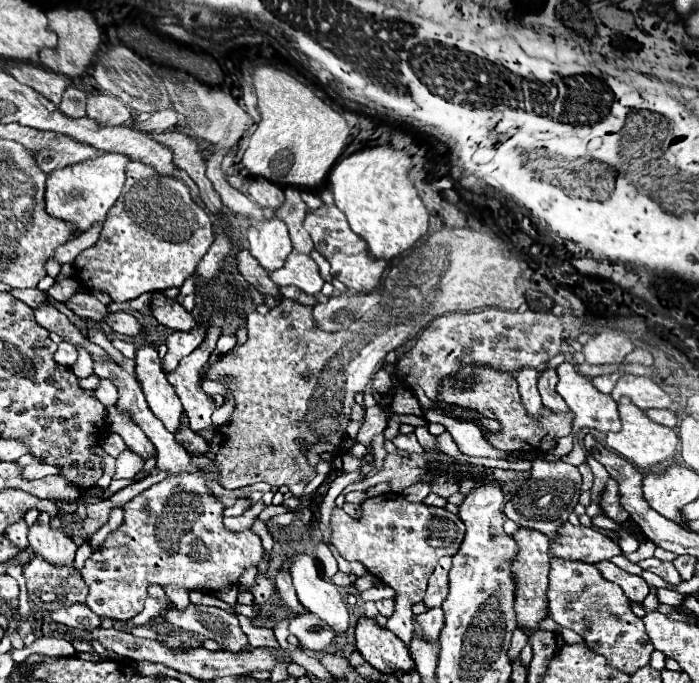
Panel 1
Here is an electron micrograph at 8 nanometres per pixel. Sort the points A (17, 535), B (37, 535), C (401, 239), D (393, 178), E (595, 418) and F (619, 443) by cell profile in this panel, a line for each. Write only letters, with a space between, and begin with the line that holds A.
A
B
C D
E
F

